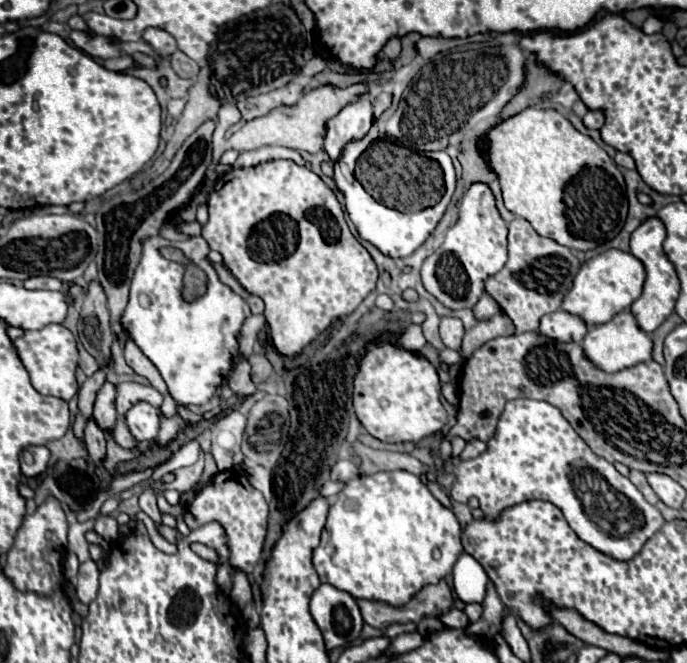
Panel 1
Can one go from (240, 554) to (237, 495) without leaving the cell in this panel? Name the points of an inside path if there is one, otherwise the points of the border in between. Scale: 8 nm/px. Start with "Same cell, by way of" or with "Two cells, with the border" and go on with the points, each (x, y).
Same cell, by way of (245, 526)

